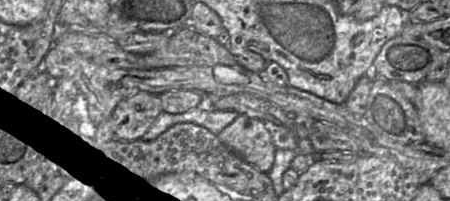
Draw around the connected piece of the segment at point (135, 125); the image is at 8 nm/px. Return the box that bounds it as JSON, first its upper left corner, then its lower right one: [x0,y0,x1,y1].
[112,91,162,142]

